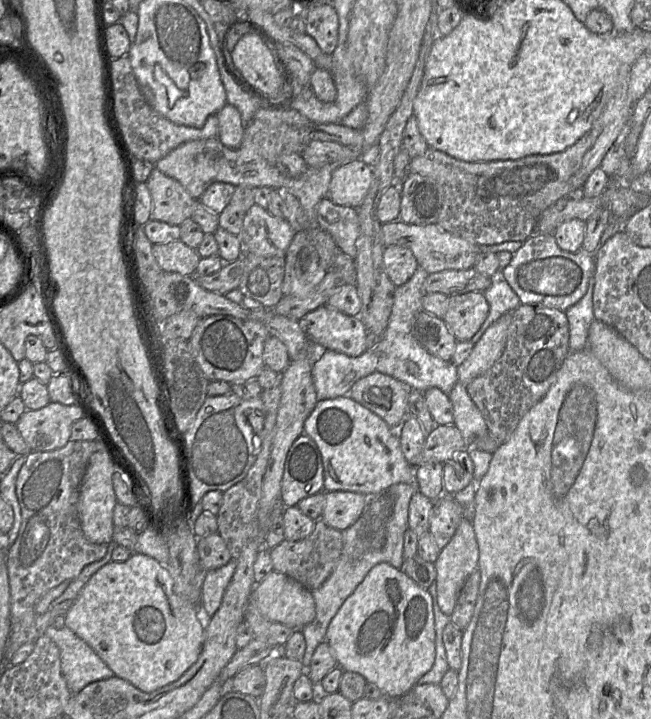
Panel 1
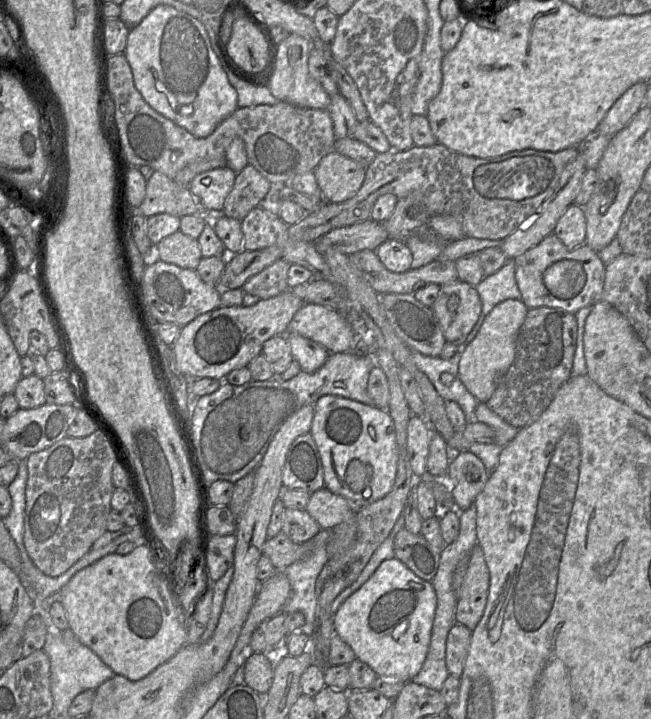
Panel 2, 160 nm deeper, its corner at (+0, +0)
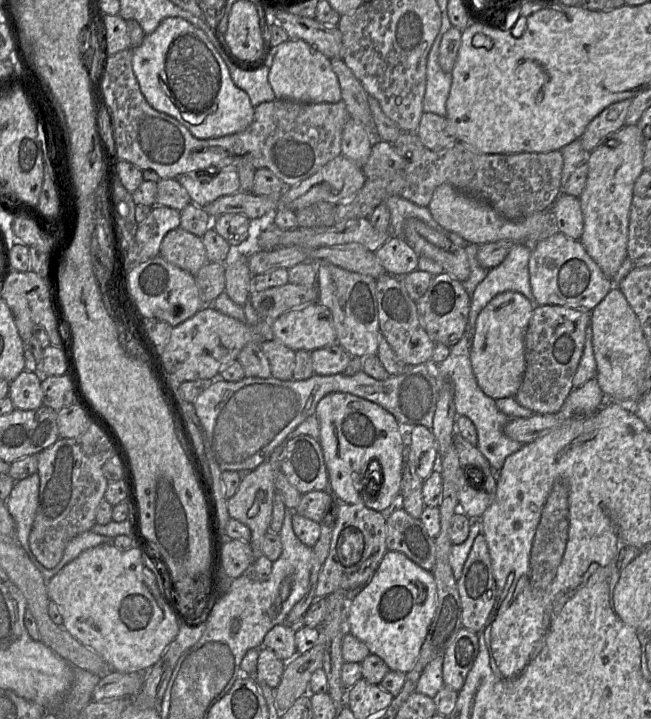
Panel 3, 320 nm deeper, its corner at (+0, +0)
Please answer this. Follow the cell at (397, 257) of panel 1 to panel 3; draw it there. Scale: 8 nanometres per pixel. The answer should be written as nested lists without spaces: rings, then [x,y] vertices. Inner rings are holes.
[[[391,235],[374,254],[386,273],[390,275],[402,277],[418,269],[420,256],[403,237]]]

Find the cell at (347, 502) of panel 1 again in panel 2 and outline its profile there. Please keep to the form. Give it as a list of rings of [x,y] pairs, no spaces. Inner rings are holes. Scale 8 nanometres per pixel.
[[[323,487],[311,493],[306,511],[322,530],[331,530],[354,515],[352,505],[342,496]]]

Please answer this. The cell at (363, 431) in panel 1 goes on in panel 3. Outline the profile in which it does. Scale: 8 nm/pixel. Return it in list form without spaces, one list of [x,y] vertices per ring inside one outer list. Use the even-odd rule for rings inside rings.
[[[332,392],[321,398],[316,406],[315,415],[320,424],[319,442],[328,472],[328,490],[339,502],[363,504],[372,510],[388,513],[399,503],[399,495],[402,488],[405,429],[390,412],[378,404],[344,392]],[[371,460],[377,460],[381,465],[382,483],[378,487],[369,485],[363,490],[363,493],[358,492],[356,490],[356,480],[359,481],[361,477],[356,471],[359,469],[359,465],[366,465],[368,469]]]

